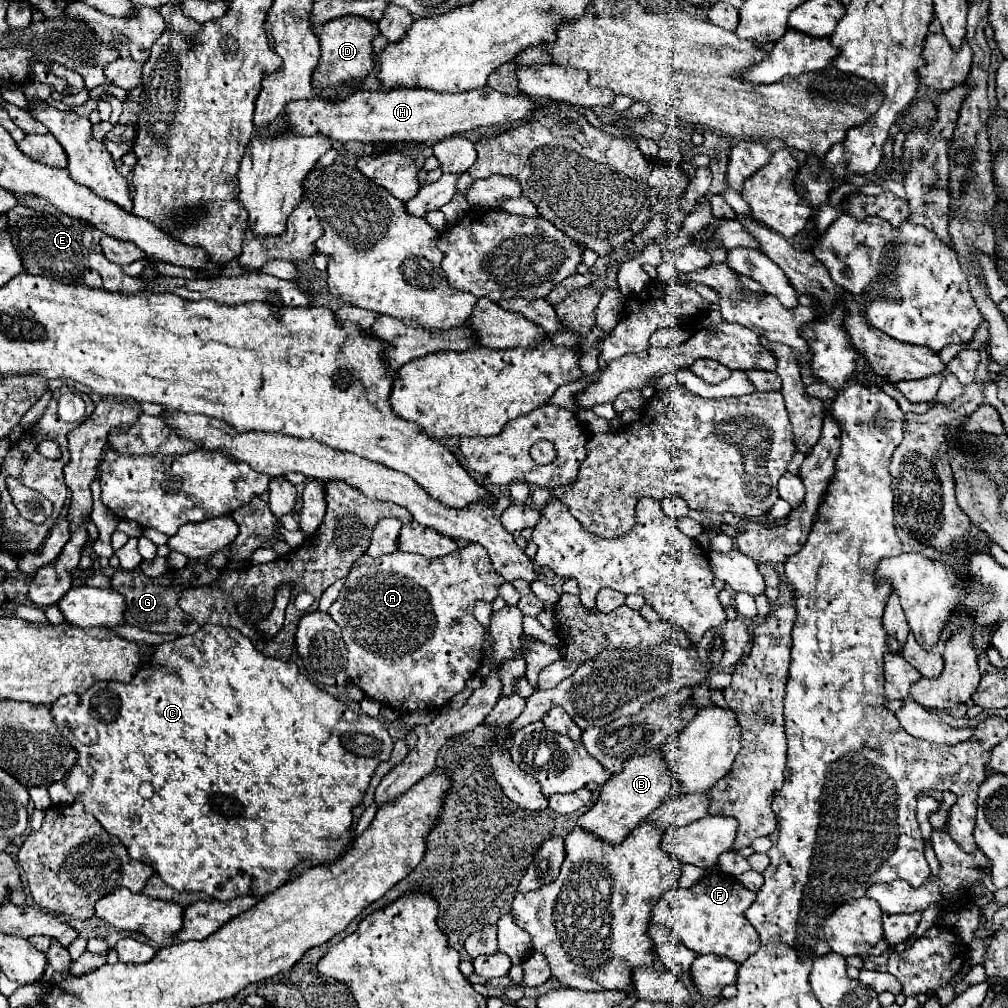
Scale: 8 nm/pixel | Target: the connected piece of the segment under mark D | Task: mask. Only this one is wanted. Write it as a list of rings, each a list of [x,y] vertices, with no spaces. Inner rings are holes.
[[[345,15],[339,19],[331,19],[323,23],[317,29],[319,45],[321,45],[321,57],[319,65],[313,73],[313,87],[321,97],[345,97],[349,91],[357,91],[355,87],[349,87],[351,81],[363,81],[373,65],[375,65],[375,53],[373,53],[373,39],[379,35],[379,27],[375,21],[357,17],[357,15]]]

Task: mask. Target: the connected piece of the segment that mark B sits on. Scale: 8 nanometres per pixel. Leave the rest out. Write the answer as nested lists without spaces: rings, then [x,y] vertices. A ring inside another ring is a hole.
[[[661,749],[627,761],[625,769],[603,785],[597,803],[577,819],[577,827],[595,833],[595,837],[601,837],[611,845],[619,845],[649,813],[653,813],[653,809],[657,809],[657,805],[675,797],[675,783],[671,779]]]

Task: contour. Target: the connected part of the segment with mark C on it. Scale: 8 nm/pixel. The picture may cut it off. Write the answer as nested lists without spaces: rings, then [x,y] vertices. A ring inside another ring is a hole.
[[[205,625],[193,635],[179,637],[173,643],[157,645],[153,659],[149,659],[135,673],[131,683],[95,683],[83,695],[69,693],[59,697],[51,711],[57,727],[61,729],[61,735],[79,751],[79,761],[65,779],[65,785],[75,795],[75,801],[81,801],[85,811],[91,813],[109,835],[115,835],[135,861],[151,865],[167,885],[177,891],[203,891],[219,901],[229,901],[241,895],[253,895],[261,899],[287,883],[299,863],[331,865],[343,857],[343,853],[353,847],[355,833],[351,809],[363,803],[371,775],[375,773],[377,765],[391,755],[393,749],[393,739],[383,723],[363,713],[351,711],[347,703],[341,703],[325,689],[313,685],[303,673],[299,673],[297,665],[259,653],[249,637],[243,637],[237,629],[217,625]],[[141,783],[153,785],[155,795],[151,799],[143,799],[139,795]]]

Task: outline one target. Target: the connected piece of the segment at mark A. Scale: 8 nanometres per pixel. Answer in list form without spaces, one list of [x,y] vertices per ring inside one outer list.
[[[471,543],[471,545],[459,549],[453,555],[447,555],[447,557],[441,557],[441,559],[433,559],[433,561],[429,561],[429,559],[417,555],[417,553],[403,553],[403,551],[385,555],[385,557],[379,557],[379,559],[371,559],[369,555],[361,555],[359,561],[351,567],[351,573],[345,579],[345,587],[341,589],[339,599],[329,609],[329,615],[333,617],[333,621],[343,631],[343,639],[345,639],[345,645],[347,645],[347,651],[349,651],[349,655],[347,655],[347,675],[351,677],[351,681],[357,687],[361,687],[365,691],[365,695],[369,695],[369,699],[375,699],[375,701],[379,701],[383,705],[389,705],[389,707],[397,709],[397,711],[437,709],[437,707],[447,705],[453,695],[457,695],[459,691],[463,691],[465,681],[469,677],[477,675],[479,665],[483,661],[483,649],[481,649],[481,645],[483,645],[485,627],[473,617],[475,603],[477,601],[495,601],[497,595],[499,595],[497,591],[499,591],[501,585],[503,585],[503,577],[495,573],[493,563],[489,561],[487,551],[481,545],[477,545],[477,543]]]

